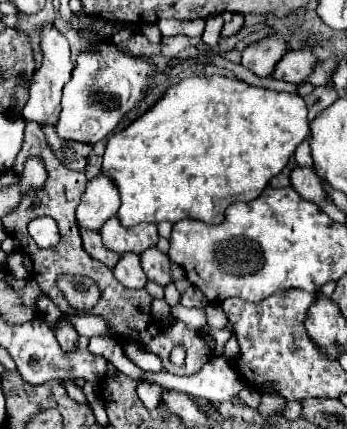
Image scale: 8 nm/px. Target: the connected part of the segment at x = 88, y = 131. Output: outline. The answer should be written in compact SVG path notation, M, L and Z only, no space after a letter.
M99 44L81 52L73 70L73 78L63 88L63 110L57 122L59 138L81 140L87 144L103 140L121 122L121 118L145 96L143 90L153 82L151 72L151 62L137 60L121 52L121 48L115 44Z

